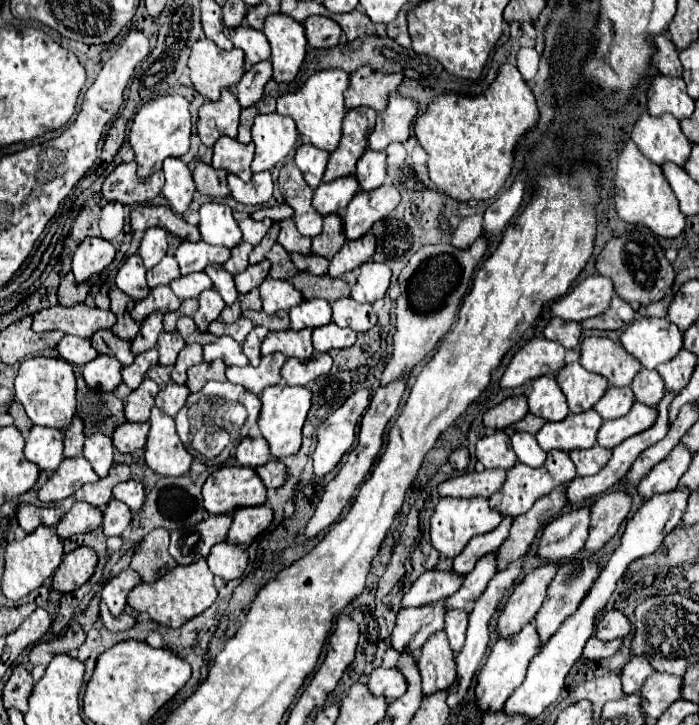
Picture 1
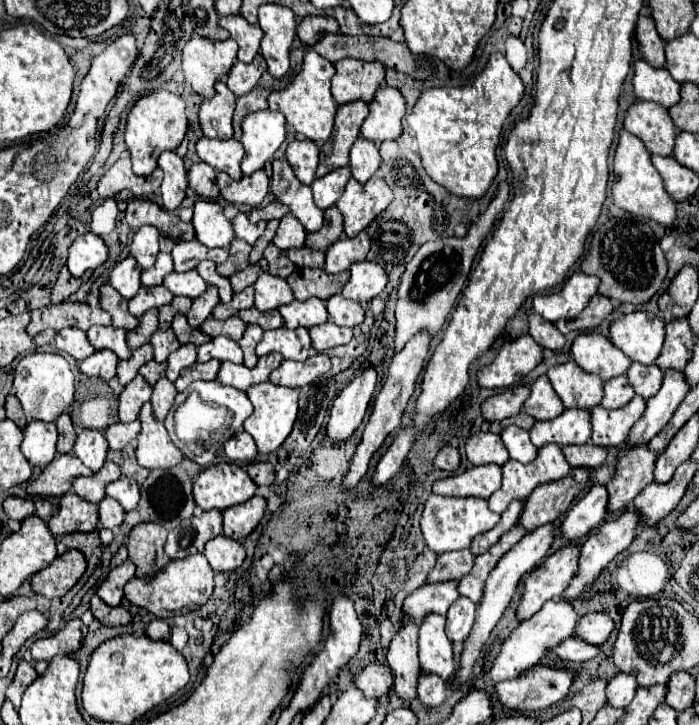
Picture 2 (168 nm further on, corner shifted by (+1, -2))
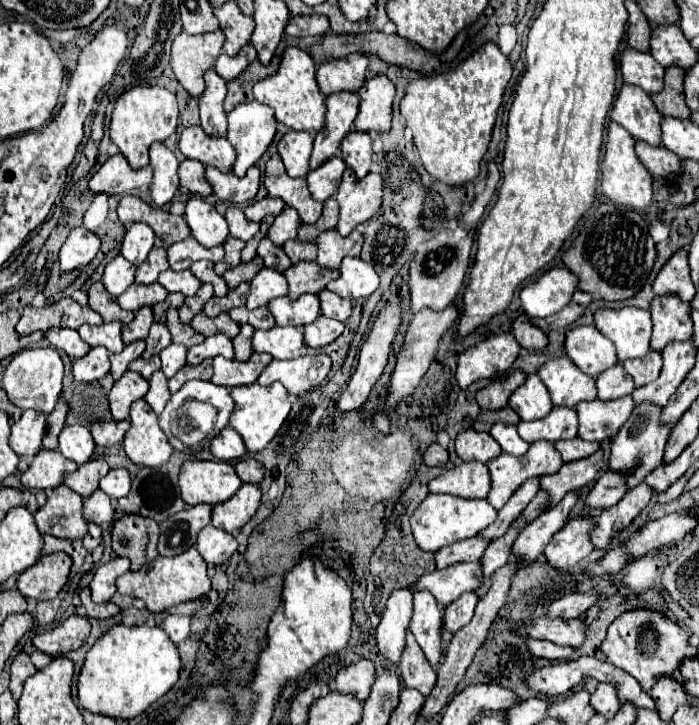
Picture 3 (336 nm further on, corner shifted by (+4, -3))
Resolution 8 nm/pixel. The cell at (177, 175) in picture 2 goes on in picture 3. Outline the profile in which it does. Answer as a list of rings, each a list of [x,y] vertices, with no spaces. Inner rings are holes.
[[[153,143],[149,151],[151,151],[151,167],[155,171],[151,183],[151,199],[159,207],[163,207],[179,191],[179,177],[177,177],[179,161],[175,159],[173,151],[169,151],[163,143]]]

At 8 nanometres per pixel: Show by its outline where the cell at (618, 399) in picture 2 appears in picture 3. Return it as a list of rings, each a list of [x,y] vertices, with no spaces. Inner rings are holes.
[[[619,363],[617,367],[611,367],[609,371],[603,371],[597,377],[597,391],[601,401],[609,401],[609,399],[619,399],[623,395],[631,395],[635,387],[633,379],[625,373],[623,365]]]

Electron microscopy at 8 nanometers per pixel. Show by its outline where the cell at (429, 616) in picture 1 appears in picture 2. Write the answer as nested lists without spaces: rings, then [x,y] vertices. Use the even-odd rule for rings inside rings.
[[[430,582],[406,596],[404,614],[410,614],[410,618],[418,620],[422,620],[428,612],[446,616],[446,610],[458,596],[458,582]]]

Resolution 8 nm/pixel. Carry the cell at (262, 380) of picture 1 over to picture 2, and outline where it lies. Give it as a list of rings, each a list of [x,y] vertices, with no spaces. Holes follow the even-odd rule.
[[[278,352],[266,354],[258,358],[258,364],[254,368],[246,368],[244,364],[232,364],[232,362],[222,362],[220,372],[218,372],[218,382],[234,386],[238,390],[246,390],[252,384],[266,382],[270,372],[278,368],[282,362],[282,356]]]

